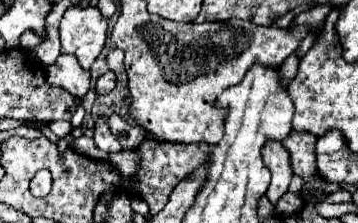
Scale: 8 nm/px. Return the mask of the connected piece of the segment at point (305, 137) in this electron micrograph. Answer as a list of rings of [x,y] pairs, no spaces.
[[[291,131],[281,143],[291,153],[295,175],[301,175],[305,179],[305,189],[325,191],[325,193],[331,193],[337,189],[333,183],[319,183],[313,179],[317,175],[317,167],[315,167],[317,135],[307,133],[307,131]]]

